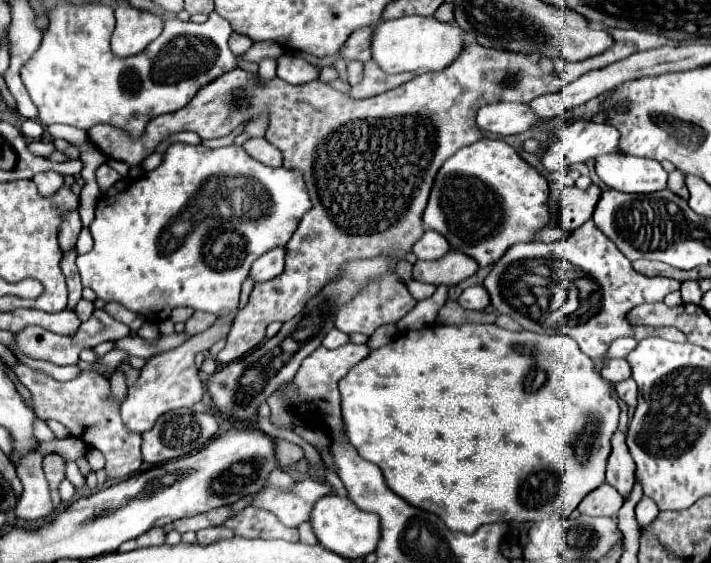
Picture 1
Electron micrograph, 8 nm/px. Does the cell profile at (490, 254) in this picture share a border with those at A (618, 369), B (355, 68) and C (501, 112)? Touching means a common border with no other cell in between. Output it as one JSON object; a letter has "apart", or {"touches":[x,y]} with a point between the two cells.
{"A":"apart","B":"apart","C":{"touches":[492,135]}}

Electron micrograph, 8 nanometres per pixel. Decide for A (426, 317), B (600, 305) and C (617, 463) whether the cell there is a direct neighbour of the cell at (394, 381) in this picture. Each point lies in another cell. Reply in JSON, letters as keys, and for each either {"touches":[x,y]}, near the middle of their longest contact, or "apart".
{"A":{"touches":[417,329]},"B":{"touches":[561,333]},"C":{"touches":[609,455]}}

